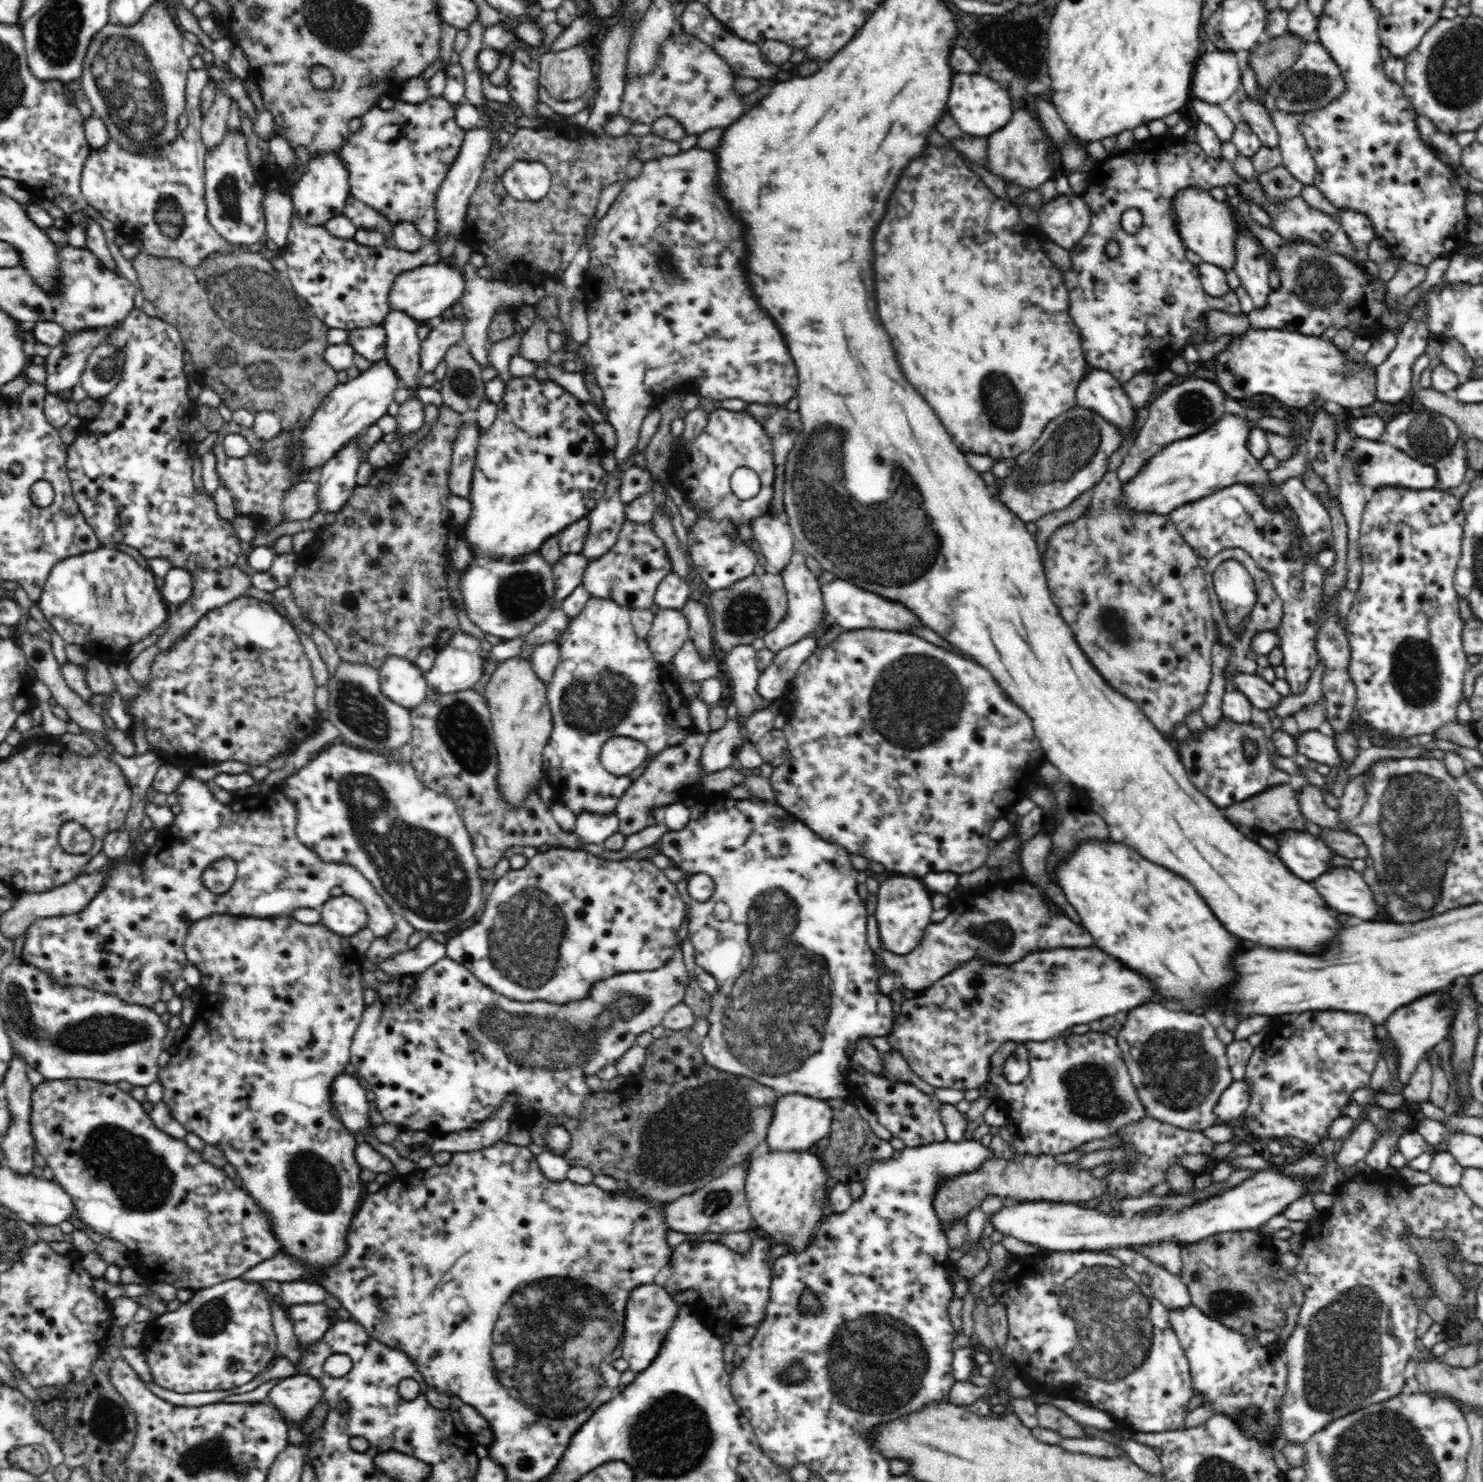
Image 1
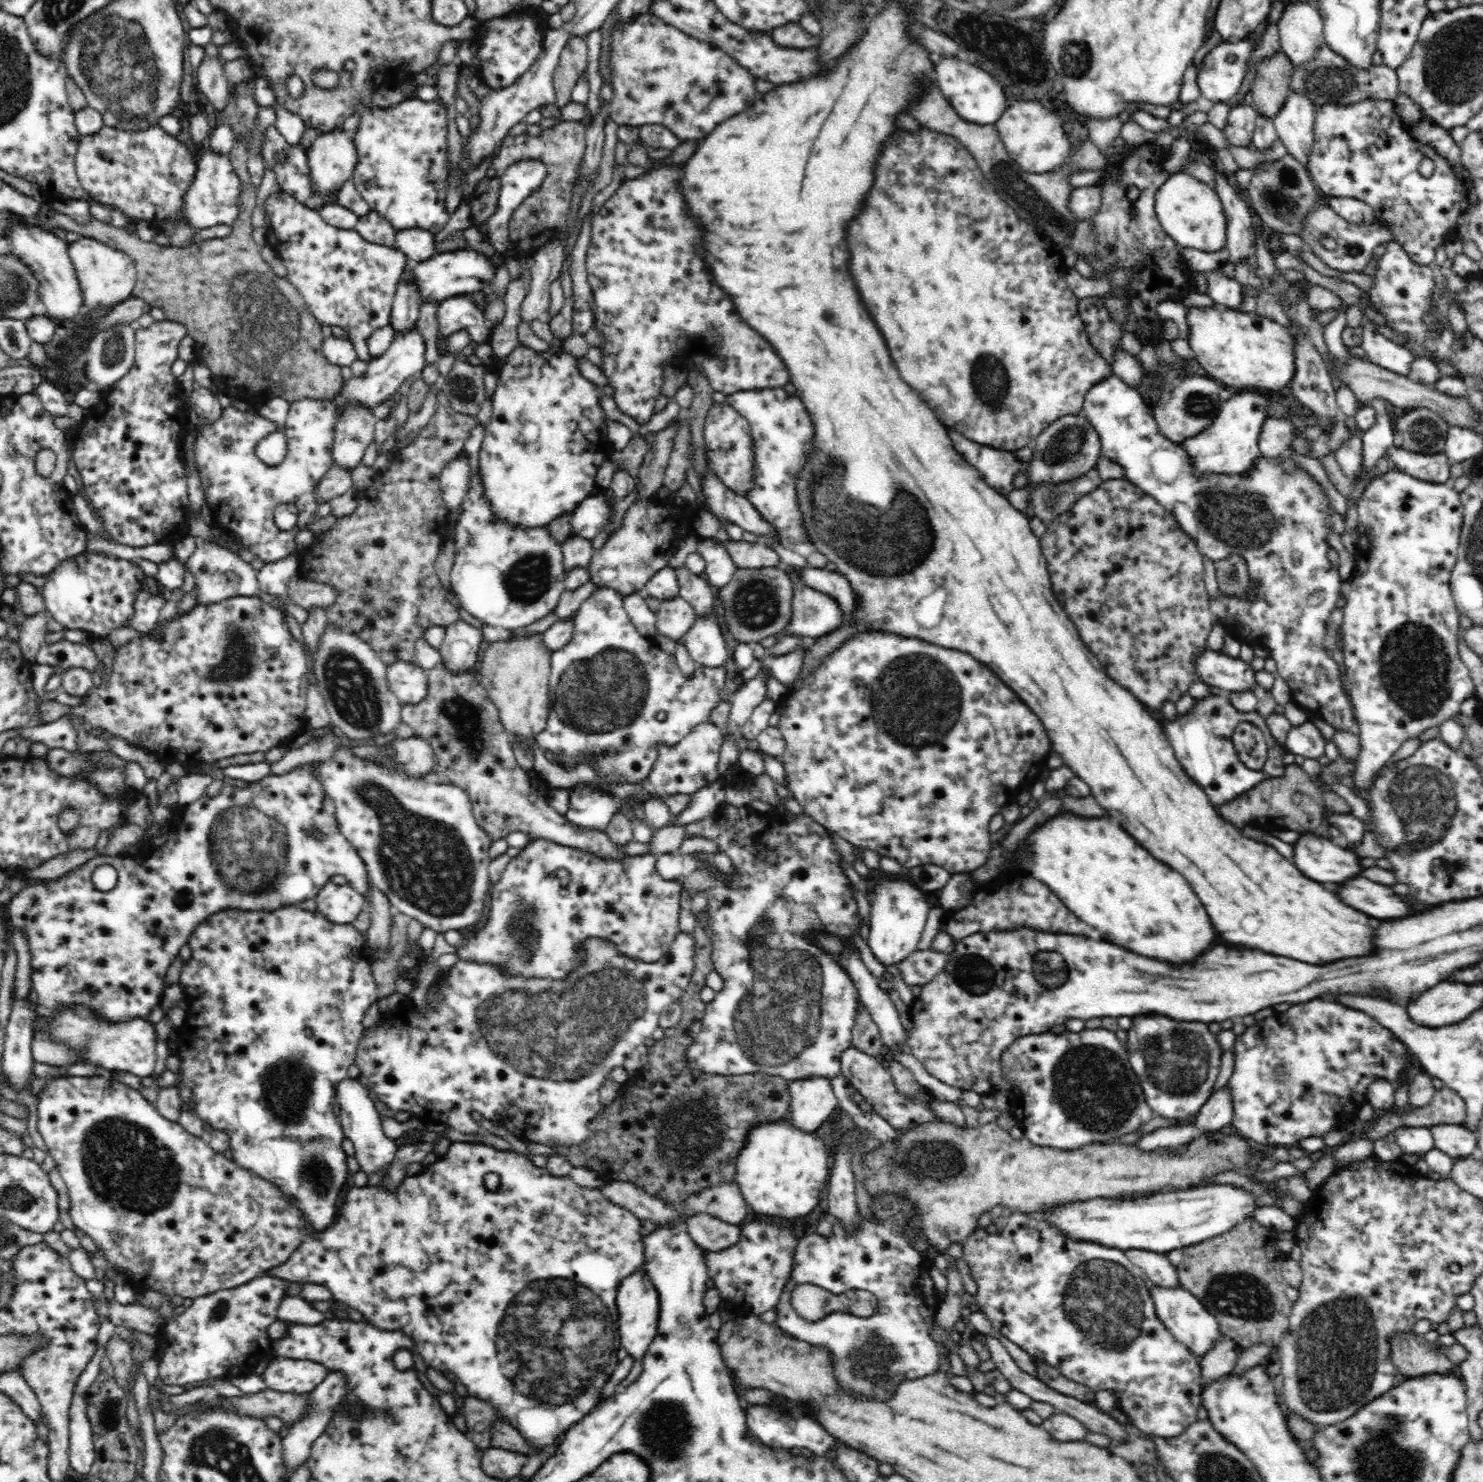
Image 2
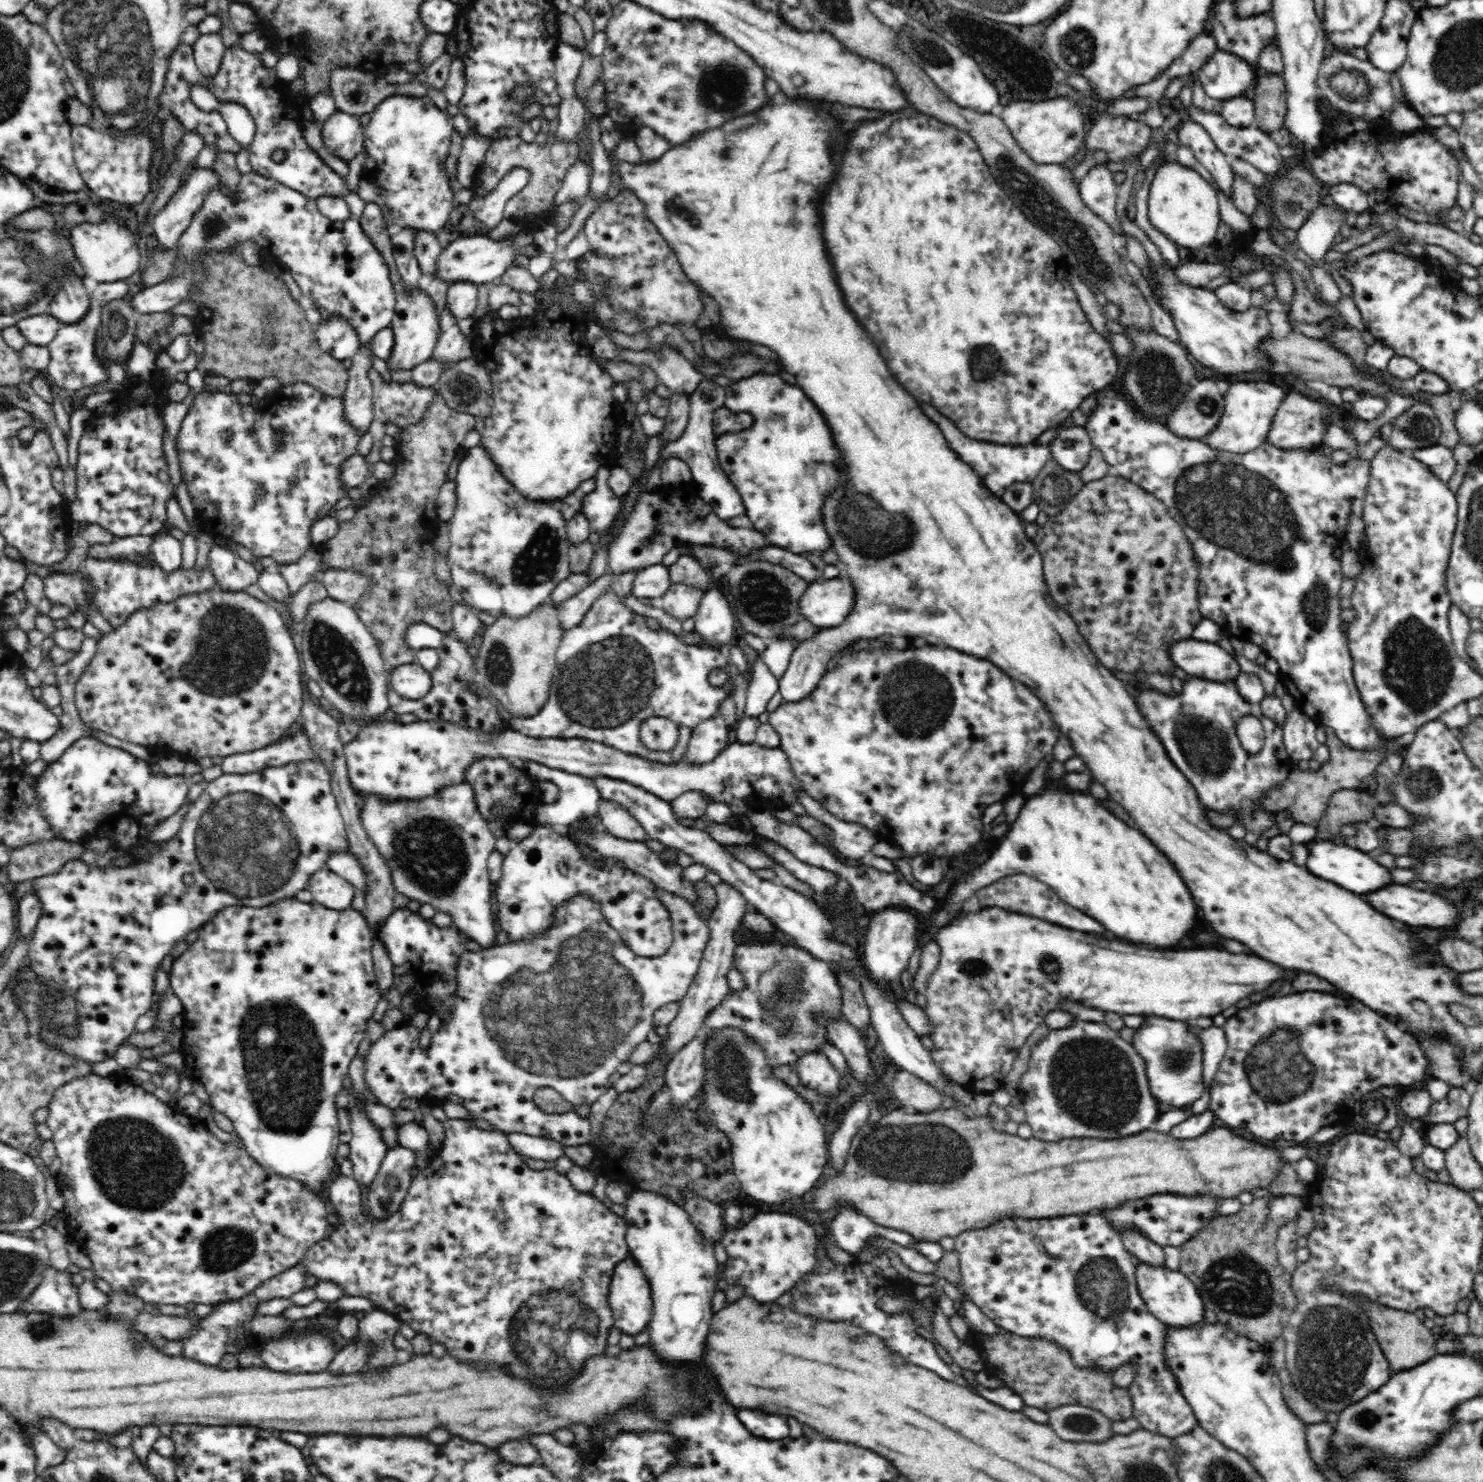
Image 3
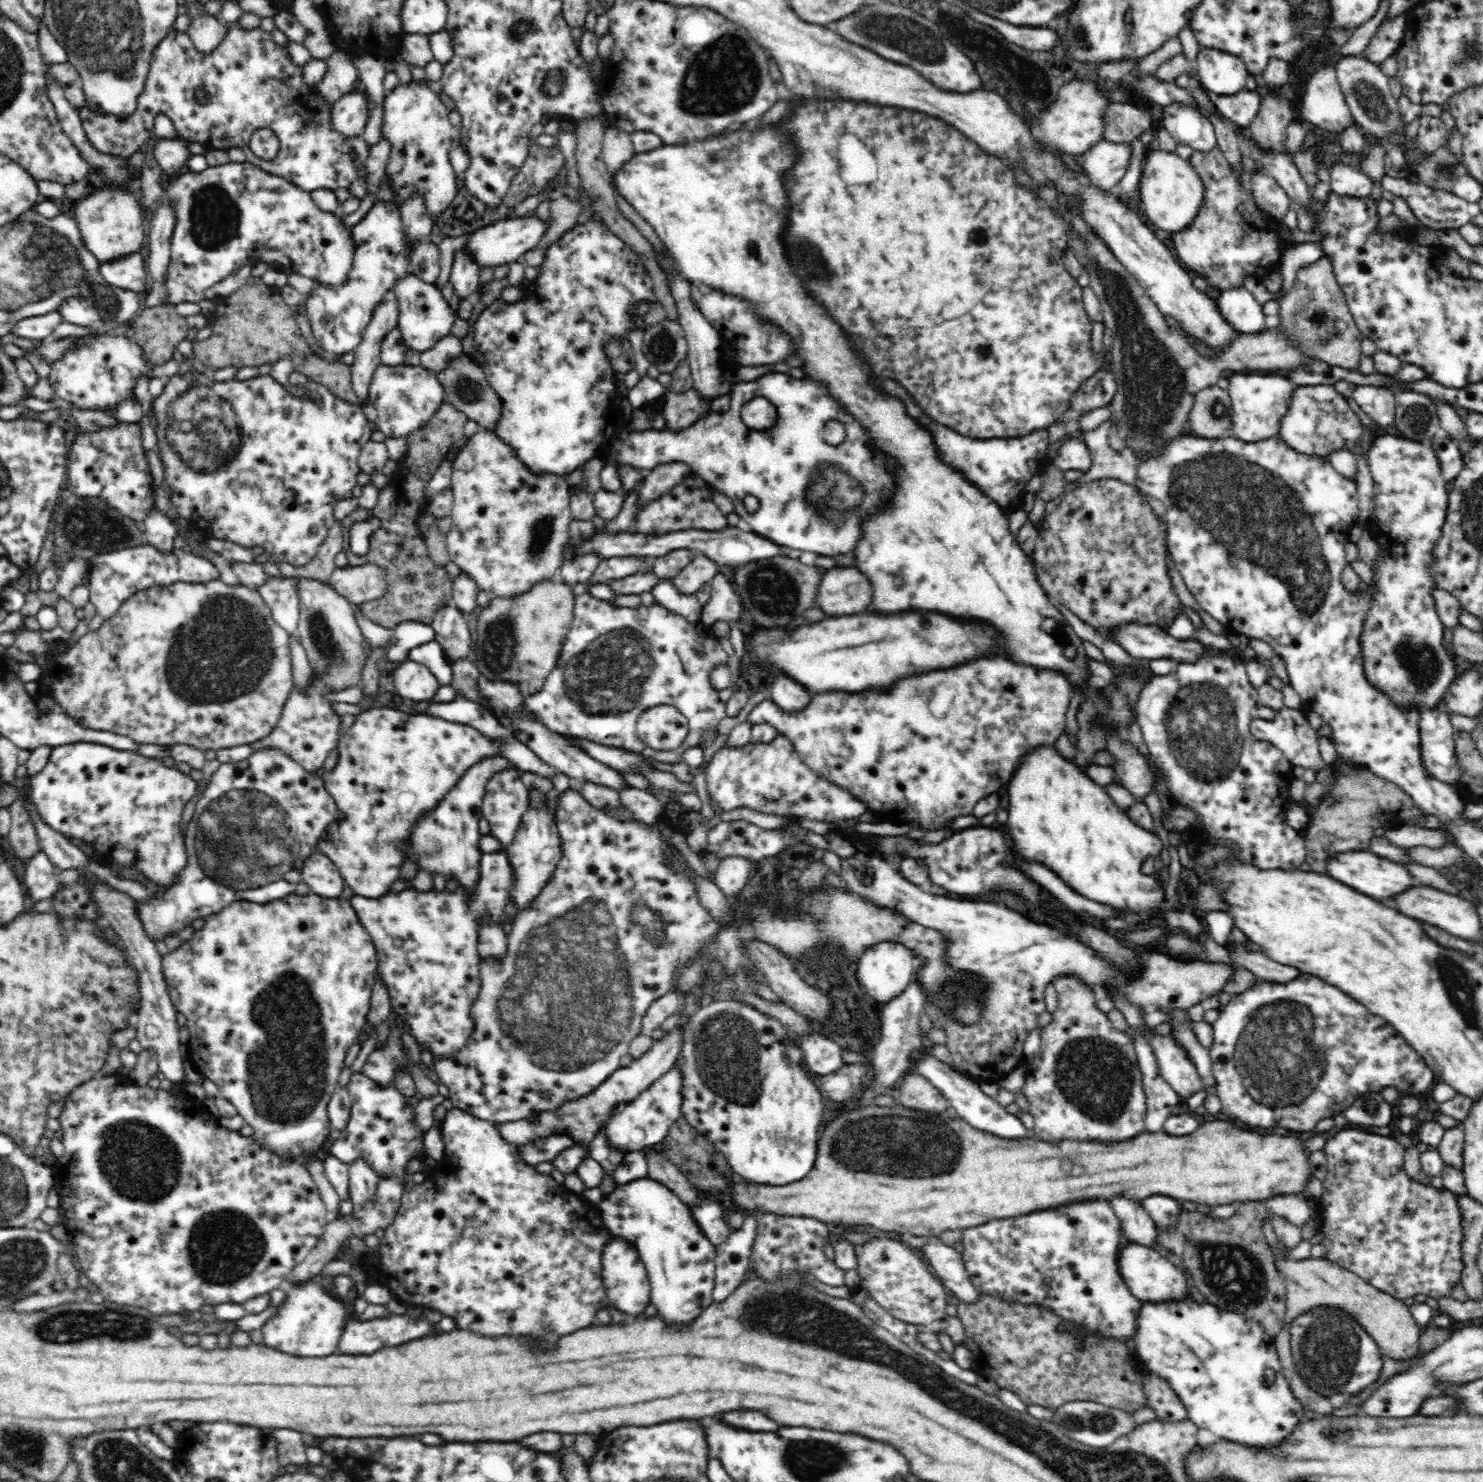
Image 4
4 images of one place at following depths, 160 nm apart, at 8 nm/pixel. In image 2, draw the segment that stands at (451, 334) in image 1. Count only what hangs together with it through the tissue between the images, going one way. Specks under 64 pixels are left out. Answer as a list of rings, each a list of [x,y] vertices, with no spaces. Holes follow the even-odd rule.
[[[471,293],[440,302],[437,308],[439,336],[450,336],[458,330],[466,330],[473,342],[488,341],[492,327],[475,301],[476,294]]]

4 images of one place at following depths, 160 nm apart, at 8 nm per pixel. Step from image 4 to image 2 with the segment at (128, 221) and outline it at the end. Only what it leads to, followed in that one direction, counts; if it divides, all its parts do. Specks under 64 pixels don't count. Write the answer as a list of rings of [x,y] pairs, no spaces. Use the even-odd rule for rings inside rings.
[[[81,237],[68,245],[68,252],[80,283],[83,311],[98,310],[98,308],[113,308],[118,303],[133,297],[137,282],[137,270],[133,260],[123,250],[98,242],[94,238]]]

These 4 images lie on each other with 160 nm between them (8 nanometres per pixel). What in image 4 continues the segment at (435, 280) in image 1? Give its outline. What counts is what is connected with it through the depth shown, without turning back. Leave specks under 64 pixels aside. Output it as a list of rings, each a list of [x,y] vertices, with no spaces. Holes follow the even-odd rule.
[[[511,215],[505,220],[476,230],[462,241],[465,245],[465,252],[479,264],[480,268],[490,266],[494,269],[502,264],[522,260],[523,255],[536,247],[542,240],[547,226],[550,226],[550,222],[544,223],[537,216],[515,217]]]

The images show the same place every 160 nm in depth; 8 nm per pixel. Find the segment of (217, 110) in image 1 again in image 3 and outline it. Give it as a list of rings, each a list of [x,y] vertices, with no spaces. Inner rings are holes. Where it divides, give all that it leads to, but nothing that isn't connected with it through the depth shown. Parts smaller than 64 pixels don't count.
[[[219,32],[200,34],[193,44],[193,55],[197,69],[204,76],[216,76],[220,70],[220,62],[227,50]]]

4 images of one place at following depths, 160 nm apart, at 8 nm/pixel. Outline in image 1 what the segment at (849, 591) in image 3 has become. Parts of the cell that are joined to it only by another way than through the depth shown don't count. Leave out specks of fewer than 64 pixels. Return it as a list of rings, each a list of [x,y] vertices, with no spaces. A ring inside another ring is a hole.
[[[793,550],[790,562],[786,569],[782,570],[781,575],[787,590],[787,613],[778,623],[778,626],[763,637],[765,648],[773,651],[775,654],[779,650],[800,642],[802,638],[814,634],[814,631],[822,630],[824,623],[828,621],[823,594],[820,590],[821,583],[818,577],[812,573],[812,570],[806,567],[802,553]]]

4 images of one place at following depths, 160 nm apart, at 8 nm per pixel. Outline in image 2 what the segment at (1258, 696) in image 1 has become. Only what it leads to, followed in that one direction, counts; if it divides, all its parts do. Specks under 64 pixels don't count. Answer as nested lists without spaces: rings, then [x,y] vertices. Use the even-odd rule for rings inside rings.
[[[1207,648],[1195,661],[1198,678],[1223,693],[1254,691],[1258,688],[1256,671],[1241,659],[1230,658]]]

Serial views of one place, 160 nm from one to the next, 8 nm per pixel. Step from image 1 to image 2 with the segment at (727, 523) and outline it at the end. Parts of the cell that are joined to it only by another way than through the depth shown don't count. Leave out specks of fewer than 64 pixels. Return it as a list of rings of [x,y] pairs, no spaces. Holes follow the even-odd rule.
[[[727,402],[713,403],[706,416],[703,435],[709,470],[724,486],[731,488],[736,494],[746,497],[754,486],[754,467],[752,467],[754,443],[752,443],[748,420]],[[712,537],[699,538],[697,552],[705,560],[703,576],[707,581],[716,589],[726,586],[737,568],[726,547],[720,545],[718,539]]]

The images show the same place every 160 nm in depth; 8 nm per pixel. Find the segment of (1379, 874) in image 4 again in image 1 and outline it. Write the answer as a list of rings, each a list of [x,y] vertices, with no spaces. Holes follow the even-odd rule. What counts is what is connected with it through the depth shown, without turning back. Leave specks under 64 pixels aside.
[[[1283,831],[1277,834],[1278,856],[1298,878],[1314,880],[1330,868],[1333,852],[1317,836],[1304,831]]]

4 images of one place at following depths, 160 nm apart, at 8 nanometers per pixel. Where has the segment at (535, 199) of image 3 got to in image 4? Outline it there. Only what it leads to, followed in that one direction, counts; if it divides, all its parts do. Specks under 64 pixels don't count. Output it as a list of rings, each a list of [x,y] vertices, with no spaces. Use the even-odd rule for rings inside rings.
[[[537,142],[531,143],[528,158],[514,177],[503,202],[506,207],[516,207],[522,200],[545,190],[549,178],[556,178],[565,166],[565,157],[560,148],[544,148]]]

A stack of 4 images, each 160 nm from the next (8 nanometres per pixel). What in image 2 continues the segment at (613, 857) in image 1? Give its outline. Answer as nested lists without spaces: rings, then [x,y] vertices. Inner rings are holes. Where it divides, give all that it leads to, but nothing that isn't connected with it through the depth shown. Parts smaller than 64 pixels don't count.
[[[717,780],[700,788],[700,790],[696,790],[696,792],[692,792],[690,796],[691,801],[688,806],[673,819],[674,826],[687,825],[704,818],[706,815],[711,815],[720,806],[723,806],[726,800],[725,787]]]

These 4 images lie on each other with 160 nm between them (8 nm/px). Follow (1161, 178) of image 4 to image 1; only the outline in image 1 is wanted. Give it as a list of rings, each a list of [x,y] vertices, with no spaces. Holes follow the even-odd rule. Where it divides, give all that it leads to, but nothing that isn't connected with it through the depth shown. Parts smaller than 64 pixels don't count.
[[[1184,189],[1172,200],[1177,218],[1177,230],[1186,248],[1200,256],[1201,262],[1213,264],[1224,270],[1232,270],[1236,264],[1236,221],[1235,212],[1227,202],[1215,200],[1208,191]]]

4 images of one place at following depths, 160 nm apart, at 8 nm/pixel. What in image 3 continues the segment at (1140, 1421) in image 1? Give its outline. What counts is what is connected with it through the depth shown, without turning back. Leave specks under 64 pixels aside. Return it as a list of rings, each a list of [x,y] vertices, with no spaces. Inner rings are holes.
[[[1084,1213],[1080,1214],[1056,1216],[1054,1218],[1038,1218],[1038,1219],[1023,1219],[1009,1218],[1000,1219],[998,1222],[992,1223],[990,1226],[983,1229],[972,1229],[960,1233],[954,1239],[955,1250],[958,1252],[962,1291],[990,1320],[997,1326],[1001,1326],[1004,1330],[1022,1336],[1024,1338],[1047,1338],[1050,1342],[1056,1343],[1060,1348],[1065,1348],[1075,1362],[1075,1365],[1086,1370],[1101,1370],[1113,1374],[1117,1368],[1126,1362],[1132,1362],[1136,1365],[1136,1376],[1132,1384],[1128,1386],[1133,1406],[1133,1417],[1140,1422],[1141,1428],[1155,1431],[1158,1434],[1163,1434],[1168,1438],[1188,1434],[1188,1431],[1198,1425],[1198,1421],[1194,1416],[1192,1407],[1188,1404],[1186,1397],[1180,1390],[1180,1384],[1176,1375],[1172,1373],[1166,1357],[1164,1357],[1164,1334],[1166,1334],[1166,1325],[1162,1324],[1146,1307],[1144,1299],[1138,1292],[1136,1284],[1136,1264],[1132,1254],[1124,1247],[1121,1232],[1118,1232],[1108,1221],[1105,1216],[1099,1213]]]

